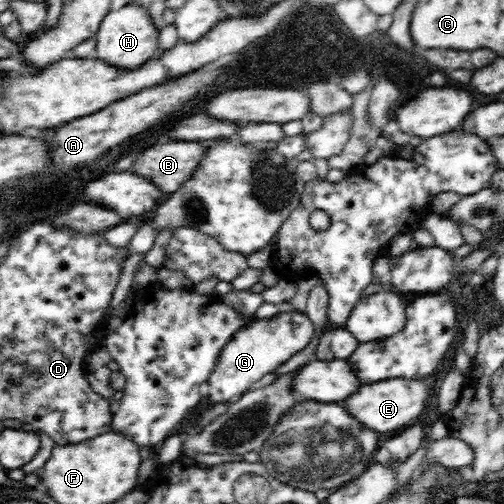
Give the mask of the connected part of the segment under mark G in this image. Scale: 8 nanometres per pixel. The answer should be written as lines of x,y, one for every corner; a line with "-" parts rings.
282,308
271,318
256,319
239,328
220,352
214,370
207,380
210,384
208,397
214,402
229,401
236,394
244,394
252,384
273,373
278,366
288,362
310,344
316,327
305,312

